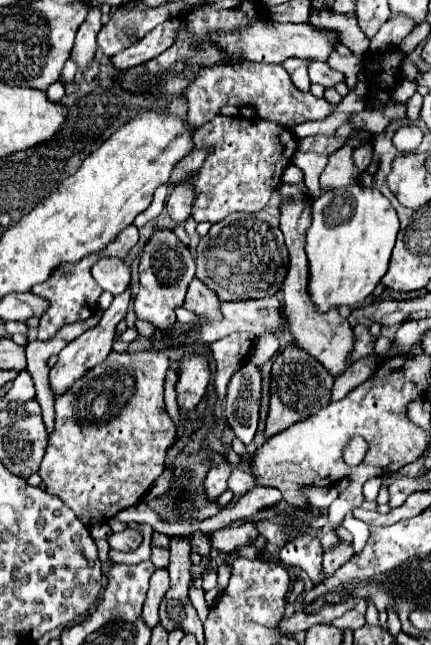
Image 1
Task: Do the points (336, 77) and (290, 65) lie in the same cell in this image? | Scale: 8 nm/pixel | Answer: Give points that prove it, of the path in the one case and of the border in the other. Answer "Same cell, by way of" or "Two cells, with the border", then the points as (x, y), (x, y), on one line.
Two cells, with the border (311, 61), (308, 68), (311, 84)

